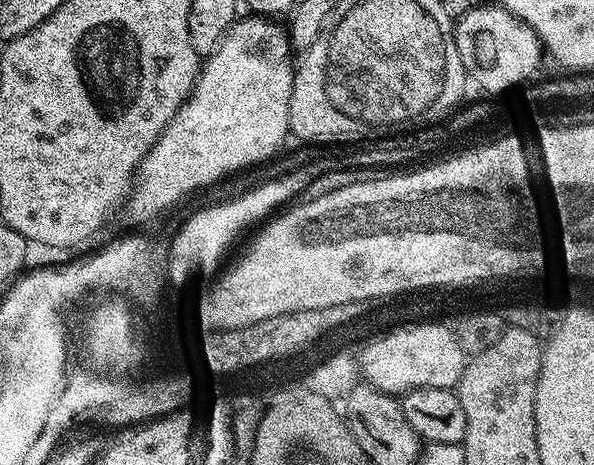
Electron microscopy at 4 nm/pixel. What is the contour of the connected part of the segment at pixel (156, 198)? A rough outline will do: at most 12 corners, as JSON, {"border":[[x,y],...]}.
{"border":[[234,21],[127,201],[149,221],[275,156],[295,53]]}

